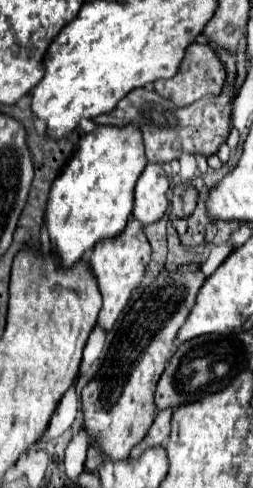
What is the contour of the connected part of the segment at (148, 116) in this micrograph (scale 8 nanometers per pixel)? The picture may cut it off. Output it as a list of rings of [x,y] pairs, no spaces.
[[[224,85],[220,95],[212,97],[202,97],[196,103],[188,107],[176,107],[172,101],[164,99],[156,91],[150,89],[134,89],[128,93],[112,113],[100,115],[94,119],[94,123],[102,125],[116,125],[122,127],[126,123],[138,123],[142,133],[144,133],[144,147],[146,147],[146,157],[150,163],[168,163],[174,159],[180,159],[182,153],[192,153],[192,155],[216,155],[220,145],[228,139],[230,135],[230,123],[232,123],[232,109],[234,109],[234,97],[236,97],[236,85]]]

